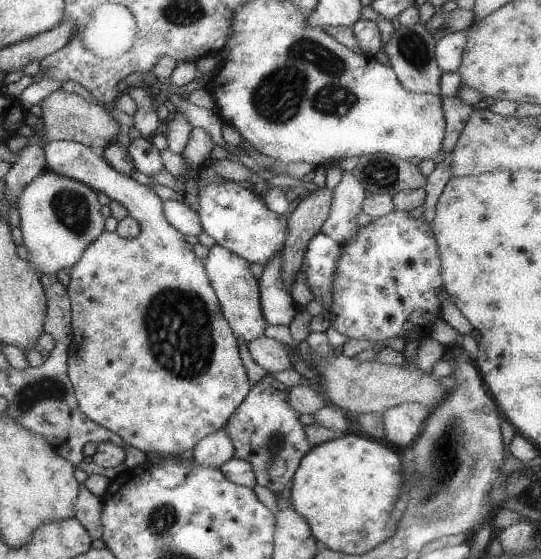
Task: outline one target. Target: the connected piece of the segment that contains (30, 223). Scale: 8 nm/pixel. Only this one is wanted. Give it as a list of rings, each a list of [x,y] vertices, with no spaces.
[[[43,169],[23,191],[18,200],[17,208],[21,214],[21,232],[23,232],[23,245],[29,250],[27,259],[28,267],[36,272],[39,277],[53,275],[57,276],[63,269],[72,269],[85,249],[105,232],[106,219],[101,214],[101,203],[98,194],[83,183],[73,179],[56,175],[51,171]]]

